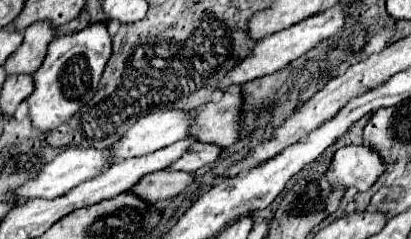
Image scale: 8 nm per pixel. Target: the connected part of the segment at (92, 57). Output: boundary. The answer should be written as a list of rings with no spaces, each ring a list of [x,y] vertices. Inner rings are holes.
[[[106,21],[92,23],[78,33],[56,37],[42,67],[34,73],[34,93],[30,95],[30,117],[36,129],[56,129],[62,119],[70,119],[84,103],[88,103],[96,89],[100,75],[112,55],[112,39],[106,29]]]

